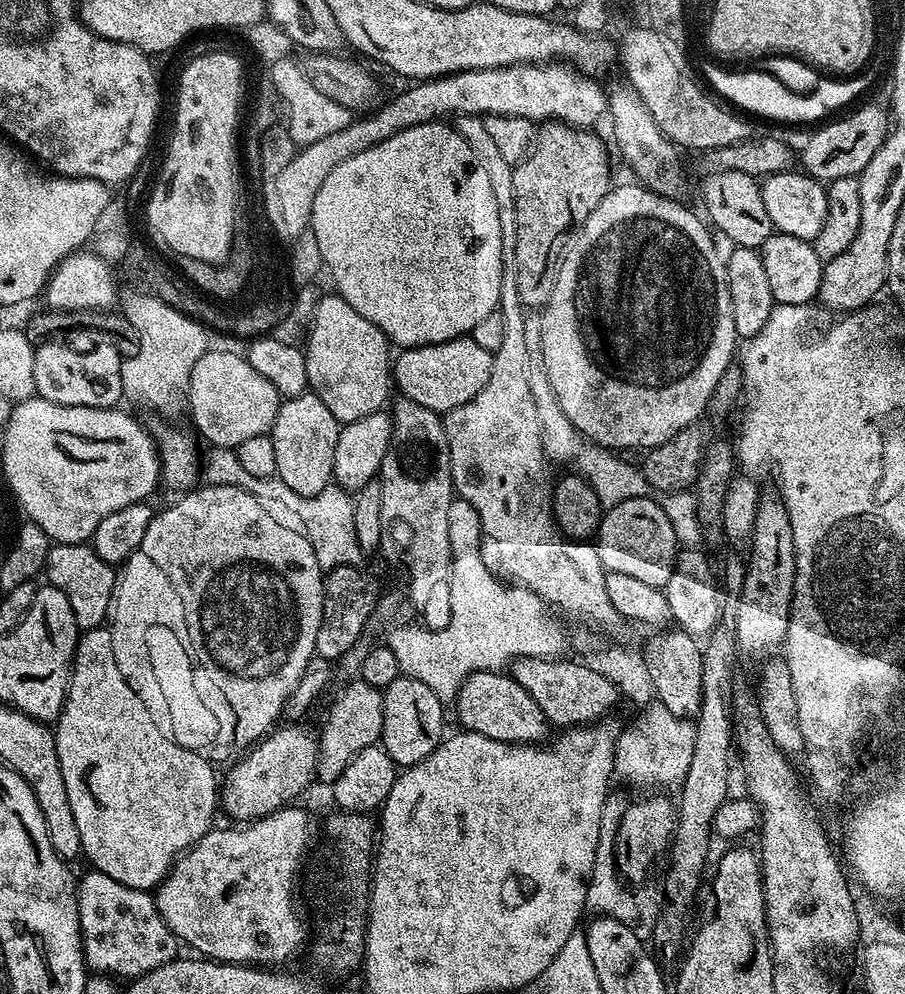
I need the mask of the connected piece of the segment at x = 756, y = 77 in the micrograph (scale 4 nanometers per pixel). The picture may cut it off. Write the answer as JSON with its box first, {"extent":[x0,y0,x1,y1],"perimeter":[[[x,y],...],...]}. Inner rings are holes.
{"extent":[704,64,880,122],"perimeter":[[[708,64],[704,74],[709,84],[724,98],[734,105],[745,108],[746,111],[764,116],[778,122],[815,122],[821,121],[824,114],[848,105],[854,98],[864,93],[866,88],[878,82],[880,76],[872,68],[868,72],[855,75],[852,79],[840,78],[836,86],[840,91],[831,90],[830,87],[819,84],[808,94],[798,94],[788,90],[779,80],[763,70],[756,72],[732,72],[718,66]]]}

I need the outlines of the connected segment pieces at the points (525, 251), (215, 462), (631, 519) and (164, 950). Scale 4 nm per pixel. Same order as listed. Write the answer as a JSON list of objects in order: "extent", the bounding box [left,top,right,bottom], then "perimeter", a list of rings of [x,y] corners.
[{"extent":[512,122,610,310],"perimeter":[[[559,122],[541,123],[530,155],[512,169],[517,211],[516,278],[525,309],[540,310],[547,304],[568,241],[610,190],[608,148],[596,134]]]},{"extent":[202,450,362,570],"perimeter":[[[212,450],[207,453],[202,464],[202,476],[208,484],[238,486],[265,502],[278,500],[304,523],[302,532],[307,536],[310,546],[316,551],[316,561],[321,569],[329,570],[339,564],[359,565],[362,553],[358,538],[355,537],[353,497],[339,486],[329,486],[317,496],[294,494],[286,482],[275,478],[254,478],[238,462],[235,451]]]},{"extent":[594,495,678,589],"perimeter":[[[647,495],[618,502],[601,515],[600,527],[594,536],[598,558],[605,573],[631,574],[646,582],[646,586],[664,589],[670,582],[670,574],[676,569],[678,541],[674,526],[664,512],[663,503],[648,500]]]},{"extent":[76,870,178,978],"perimeter":[[[88,870],[88,873],[86,873],[84,877],[82,875],[79,877],[76,890],[76,901],[78,902],[78,918],[80,919],[80,937],[84,943],[84,963],[93,973],[112,974],[108,972],[117,972],[120,976],[135,978],[137,976],[145,976],[150,970],[154,970],[158,966],[168,964],[171,960],[177,959],[178,952],[176,952],[176,947],[178,947],[178,941],[176,937],[173,936],[172,931],[166,926],[162,914],[158,914],[158,906],[156,905],[155,899],[153,899],[145,889],[131,888],[122,882],[114,882],[114,878],[110,878],[106,874],[102,874],[95,870]]]}]

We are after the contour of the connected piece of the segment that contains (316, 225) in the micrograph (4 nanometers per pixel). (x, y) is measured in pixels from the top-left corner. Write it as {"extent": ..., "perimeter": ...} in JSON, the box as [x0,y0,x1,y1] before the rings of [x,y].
{"extent":[310,122,504,349],"perimeter":[[[429,122],[404,128],[401,132],[393,132],[390,138],[370,146],[370,150],[362,150],[334,166],[334,170],[326,174],[326,182],[322,182],[318,194],[314,194],[310,231],[317,239],[327,275],[332,275],[338,295],[350,302],[350,306],[354,306],[354,310],[358,310],[362,318],[374,322],[374,326],[378,326],[378,330],[382,330],[393,345],[400,344],[401,349],[421,348],[427,344],[441,344],[447,340],[467,337],[474,330],[474,326],[478,326],[478,322],[486,318],[486,314],[497,311],[504,273],[498,205],[494,200],[488,175],[482,170],[482,165],[470,150],[470,146],[451,123]]]}

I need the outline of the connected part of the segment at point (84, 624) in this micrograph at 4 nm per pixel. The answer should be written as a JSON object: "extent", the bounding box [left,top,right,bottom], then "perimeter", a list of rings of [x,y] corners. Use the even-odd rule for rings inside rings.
{"extent":[43,543,117,629],"perimeter":[[[53,543],[46,554],[43,575],[48,576],[51,587],[62,590],[74,610],[74,622],[77,629],[99,628],[108,619],[108,607],[112,604],[112,595],[116,582],[117,569],[108,564],[94,551],[91,543],[58,544]]]}

